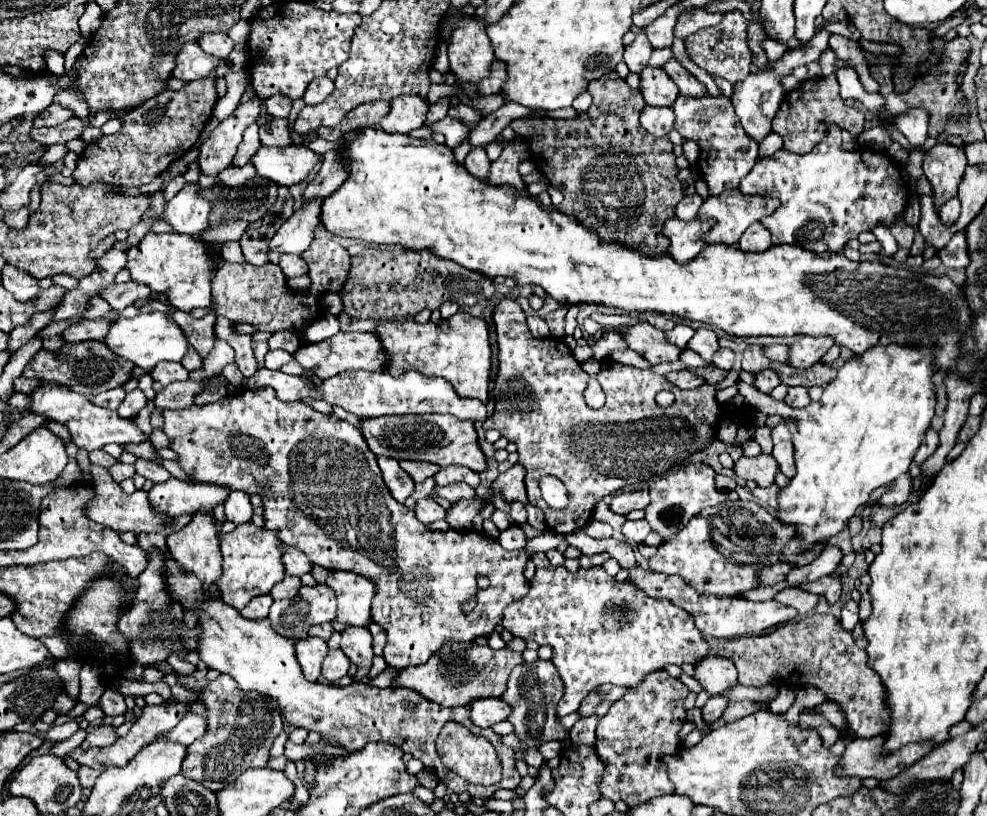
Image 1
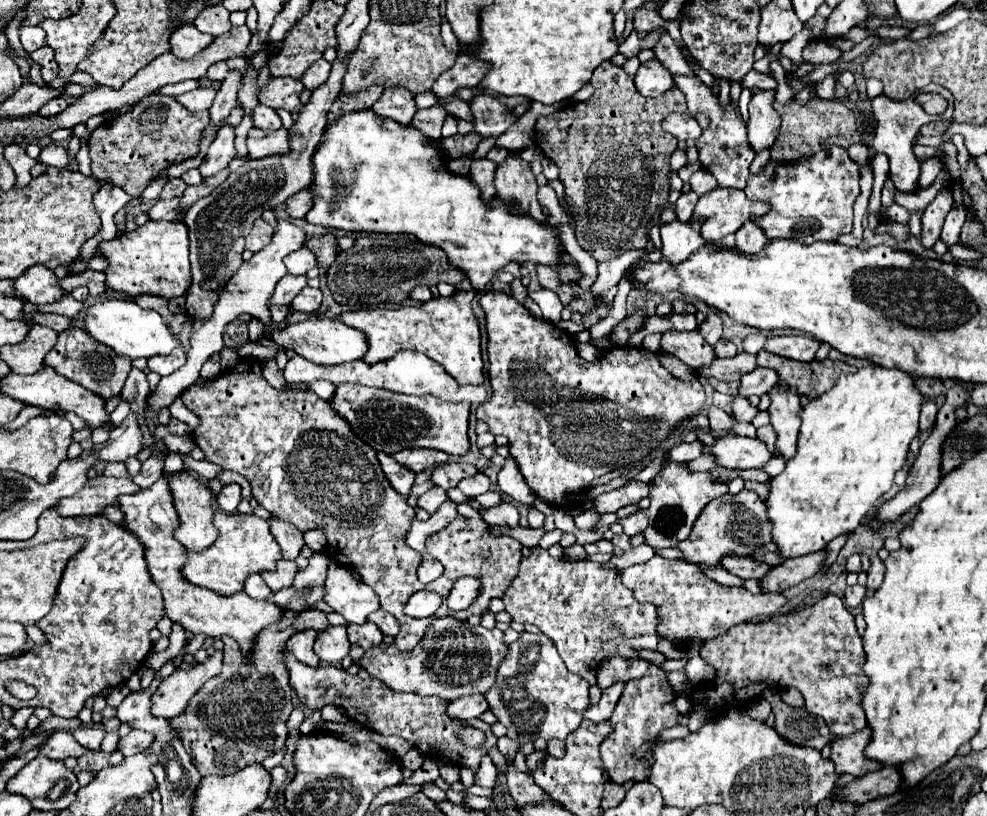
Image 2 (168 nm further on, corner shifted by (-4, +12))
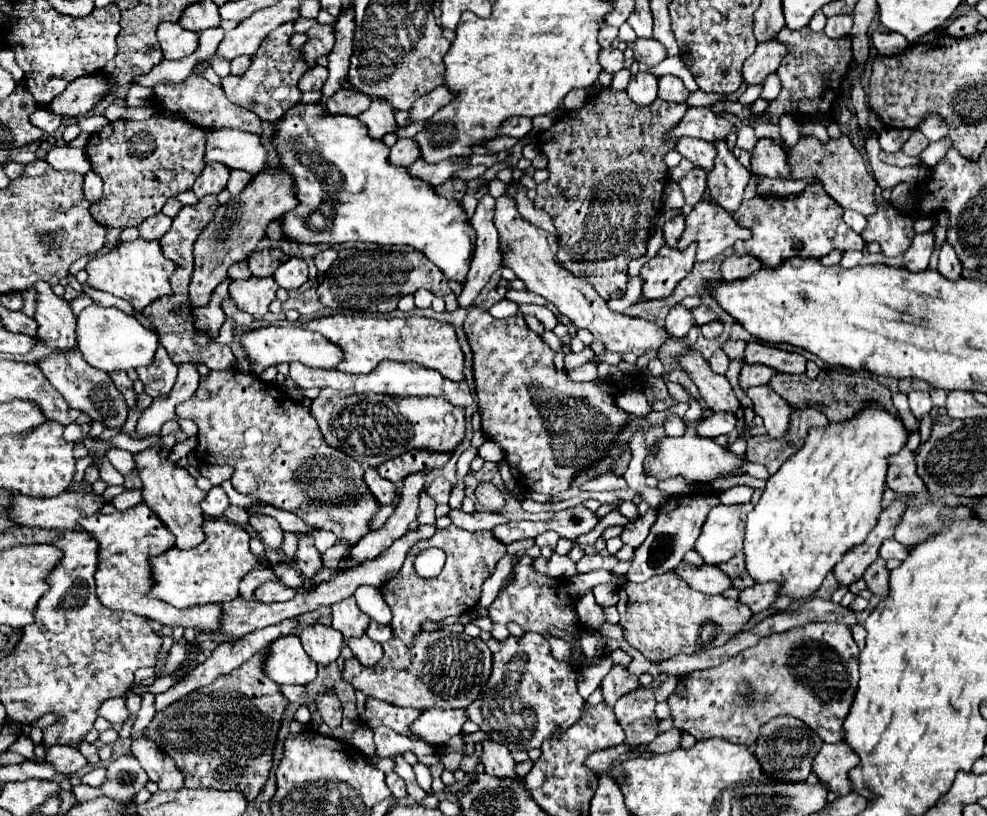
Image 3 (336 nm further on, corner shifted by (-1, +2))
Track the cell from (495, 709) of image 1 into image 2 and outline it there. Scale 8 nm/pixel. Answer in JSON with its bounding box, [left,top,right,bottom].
[446,696,488,720]

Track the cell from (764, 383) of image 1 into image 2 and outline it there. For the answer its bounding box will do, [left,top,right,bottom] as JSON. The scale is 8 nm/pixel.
[738,368,778,398]

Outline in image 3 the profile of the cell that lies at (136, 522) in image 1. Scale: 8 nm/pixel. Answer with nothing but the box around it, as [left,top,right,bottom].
[11,490,103,530]

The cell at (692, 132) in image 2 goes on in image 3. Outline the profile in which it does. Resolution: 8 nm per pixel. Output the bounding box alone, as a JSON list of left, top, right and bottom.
[677,138,715,172]

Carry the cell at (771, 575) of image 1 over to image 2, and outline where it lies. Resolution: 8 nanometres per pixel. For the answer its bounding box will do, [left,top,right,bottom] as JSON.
[720,556,770,580]

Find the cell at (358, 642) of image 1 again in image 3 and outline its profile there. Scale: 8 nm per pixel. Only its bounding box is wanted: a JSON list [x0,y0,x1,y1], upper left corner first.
[347,634,383,666]

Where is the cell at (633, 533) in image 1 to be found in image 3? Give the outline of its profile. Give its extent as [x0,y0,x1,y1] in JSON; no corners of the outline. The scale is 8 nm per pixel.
[621,508,657,548]

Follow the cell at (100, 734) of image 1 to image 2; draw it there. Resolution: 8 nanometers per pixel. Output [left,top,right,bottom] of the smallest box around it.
[72,726,104,752]

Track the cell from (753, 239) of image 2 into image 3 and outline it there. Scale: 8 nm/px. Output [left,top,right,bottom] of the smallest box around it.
[721,254,761,280]

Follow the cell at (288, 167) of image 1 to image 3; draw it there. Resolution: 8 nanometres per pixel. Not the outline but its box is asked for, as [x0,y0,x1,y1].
[205,130,267,174]

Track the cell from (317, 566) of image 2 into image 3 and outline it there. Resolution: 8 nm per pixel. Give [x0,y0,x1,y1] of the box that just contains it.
[295,534,323,582]

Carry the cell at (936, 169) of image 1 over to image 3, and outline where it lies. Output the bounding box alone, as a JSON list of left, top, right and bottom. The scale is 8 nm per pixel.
[903,230,935,272]

